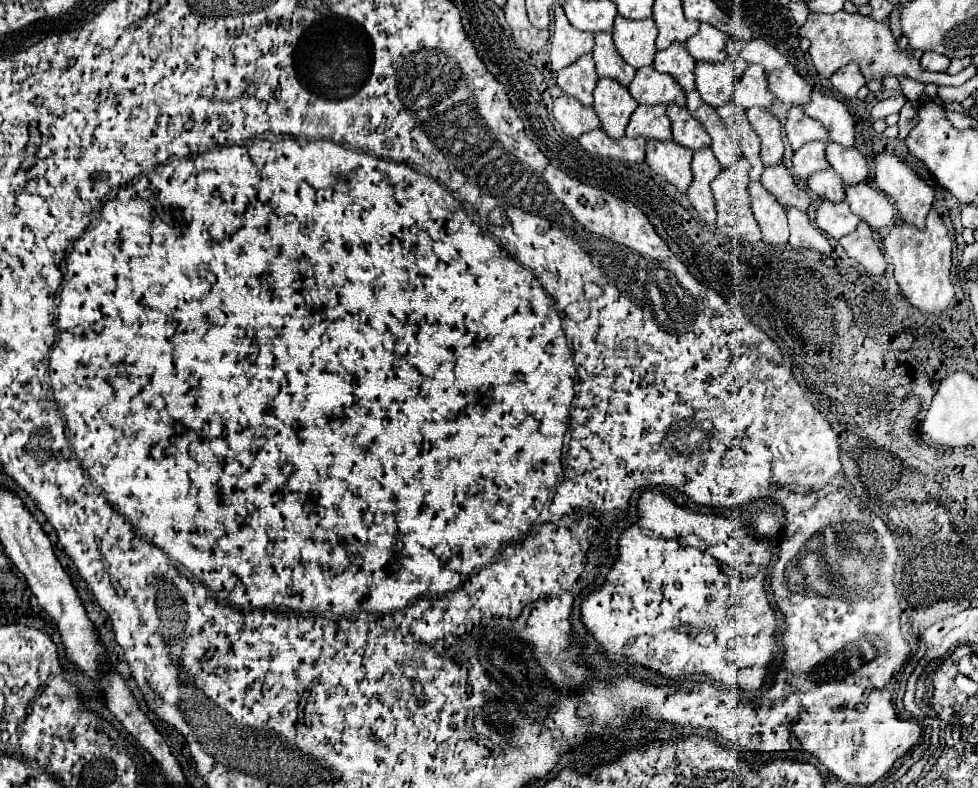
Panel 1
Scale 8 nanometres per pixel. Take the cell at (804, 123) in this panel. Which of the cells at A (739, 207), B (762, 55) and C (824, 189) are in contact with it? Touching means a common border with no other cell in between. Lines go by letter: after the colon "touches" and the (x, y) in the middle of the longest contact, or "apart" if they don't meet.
A: apart
B: apart
C: apart

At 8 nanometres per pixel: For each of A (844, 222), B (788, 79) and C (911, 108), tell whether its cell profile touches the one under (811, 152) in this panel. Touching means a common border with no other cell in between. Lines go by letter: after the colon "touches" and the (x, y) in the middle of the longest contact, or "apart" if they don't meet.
A: apart
B: apart
C: apart

